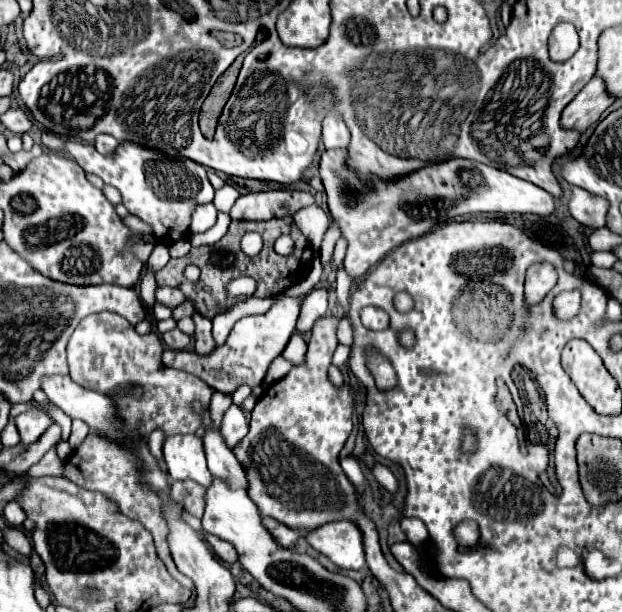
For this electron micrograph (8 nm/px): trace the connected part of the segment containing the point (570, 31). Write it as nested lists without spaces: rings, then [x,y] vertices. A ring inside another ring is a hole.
[[[566,22],[558,24],[548,39],[548,49],[552,60],[568,60],[578,50],[578,34],[575,27]]]

